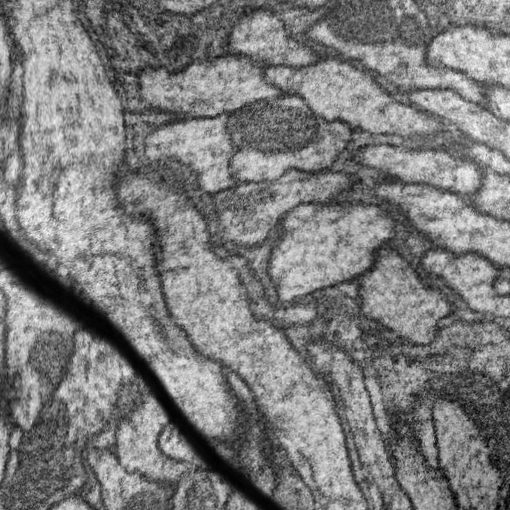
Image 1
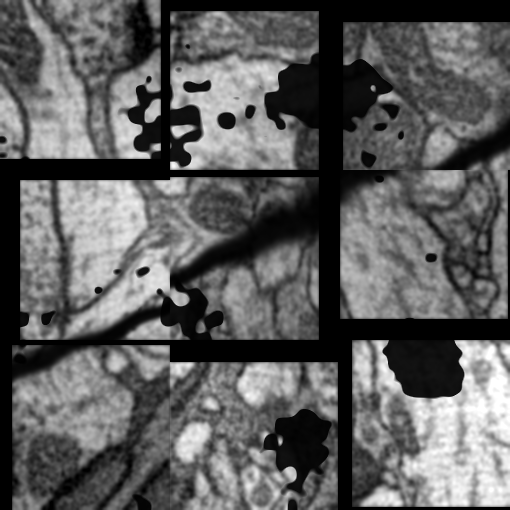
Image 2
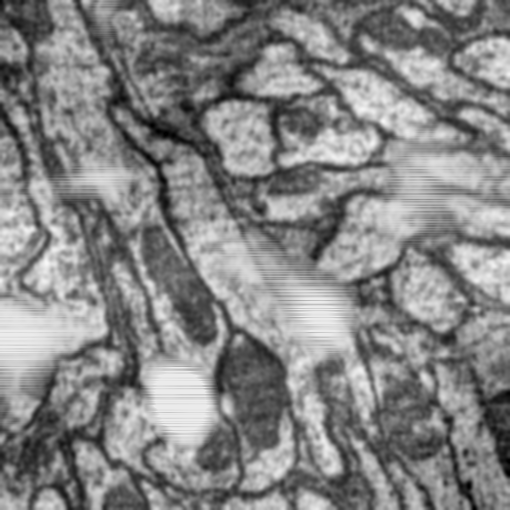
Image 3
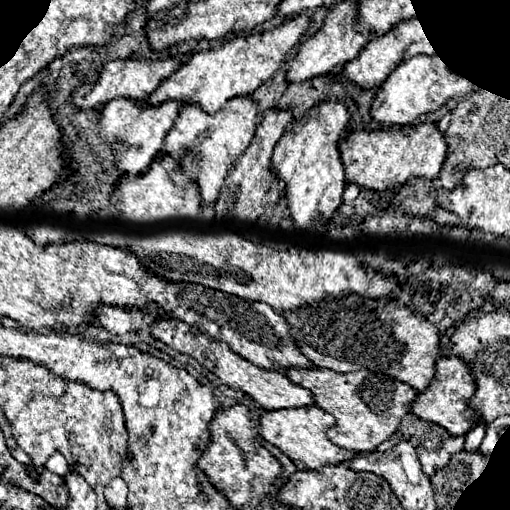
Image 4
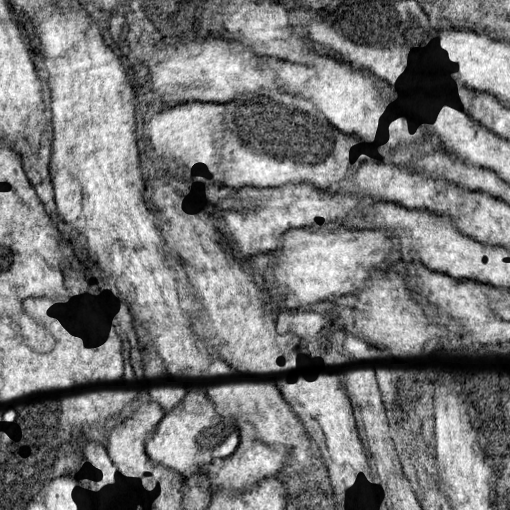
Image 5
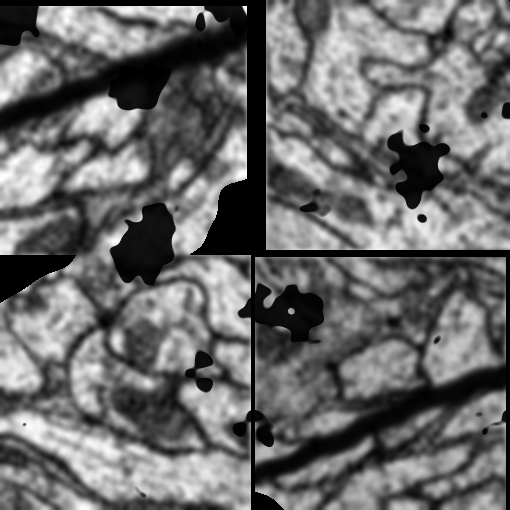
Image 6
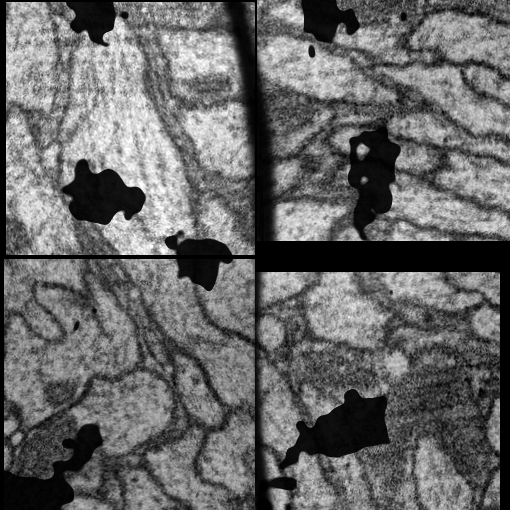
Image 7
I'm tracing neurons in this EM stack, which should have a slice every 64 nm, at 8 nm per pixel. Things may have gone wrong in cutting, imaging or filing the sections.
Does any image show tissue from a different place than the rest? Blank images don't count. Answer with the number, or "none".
2

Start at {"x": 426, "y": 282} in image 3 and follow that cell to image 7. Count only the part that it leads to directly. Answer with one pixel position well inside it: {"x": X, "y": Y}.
{"x": 333, "y": 308}

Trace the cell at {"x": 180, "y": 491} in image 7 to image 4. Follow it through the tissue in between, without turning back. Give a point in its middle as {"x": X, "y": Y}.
{"x": 299, "y": 430}

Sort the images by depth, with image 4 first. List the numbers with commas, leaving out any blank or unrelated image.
4, 3, 6, 1, 5, 7

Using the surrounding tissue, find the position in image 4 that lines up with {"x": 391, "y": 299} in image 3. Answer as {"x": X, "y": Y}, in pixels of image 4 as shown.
{"x": 369, "y": 203}

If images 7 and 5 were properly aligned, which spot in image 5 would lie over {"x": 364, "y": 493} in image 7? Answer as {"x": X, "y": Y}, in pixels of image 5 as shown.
{"x": 387, "y": 457}

